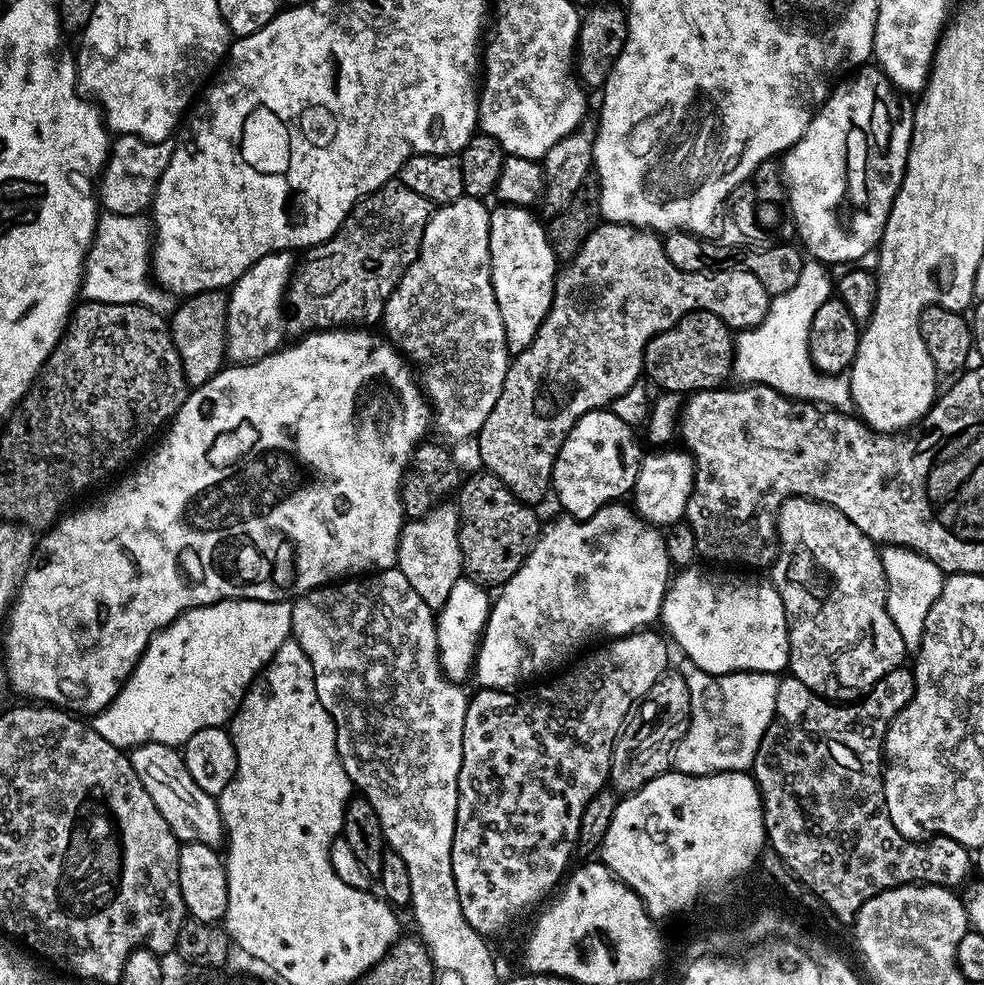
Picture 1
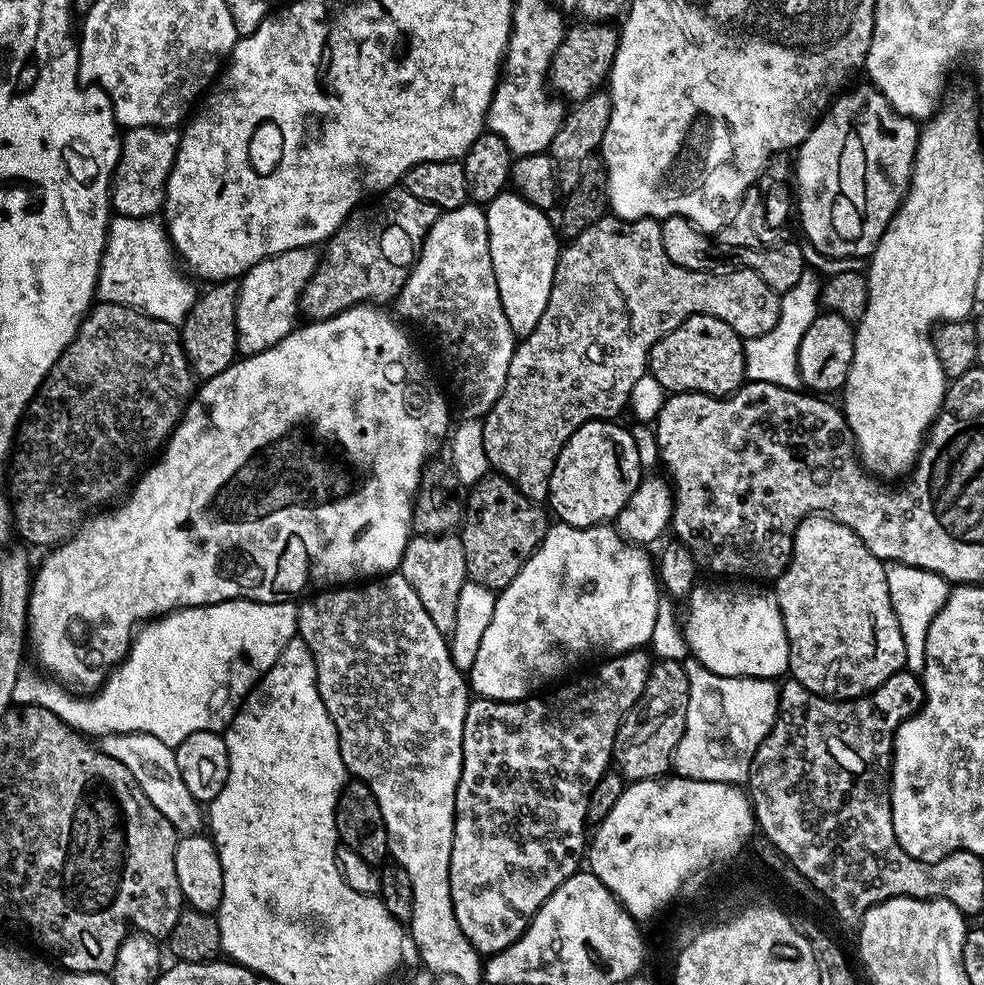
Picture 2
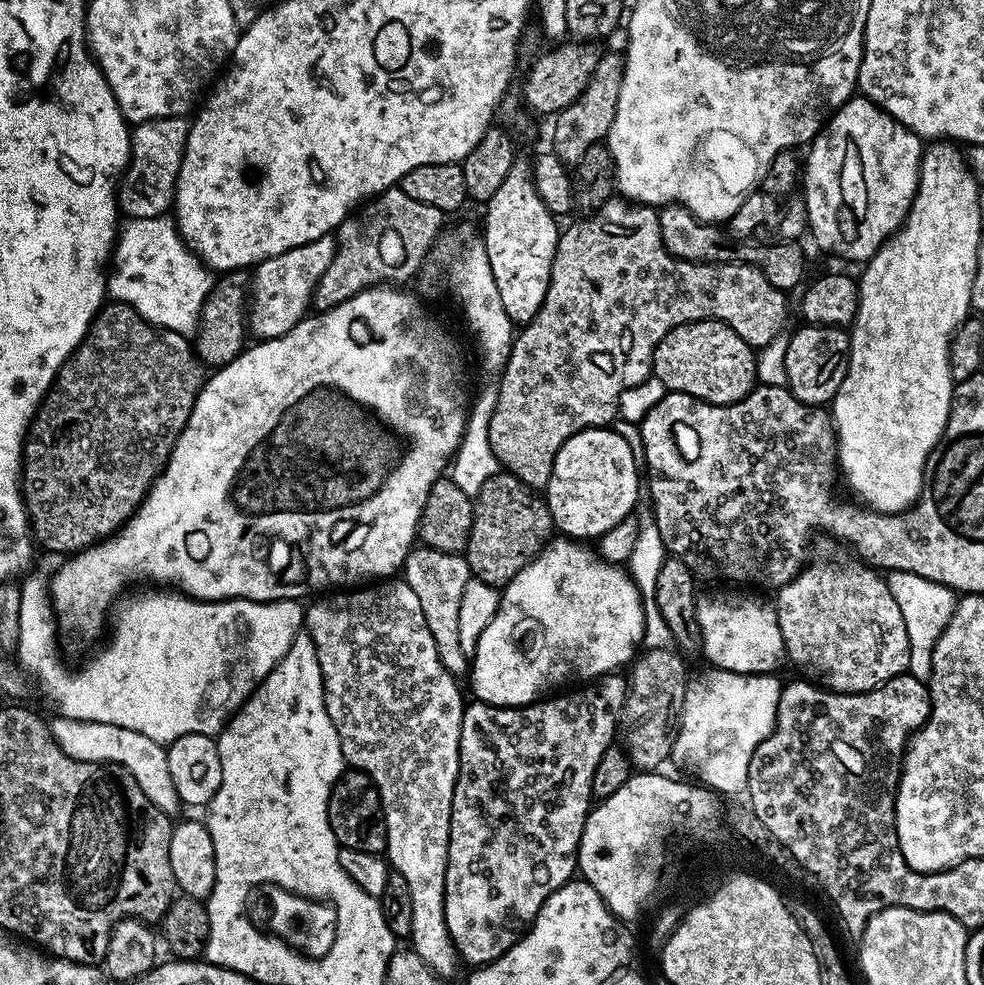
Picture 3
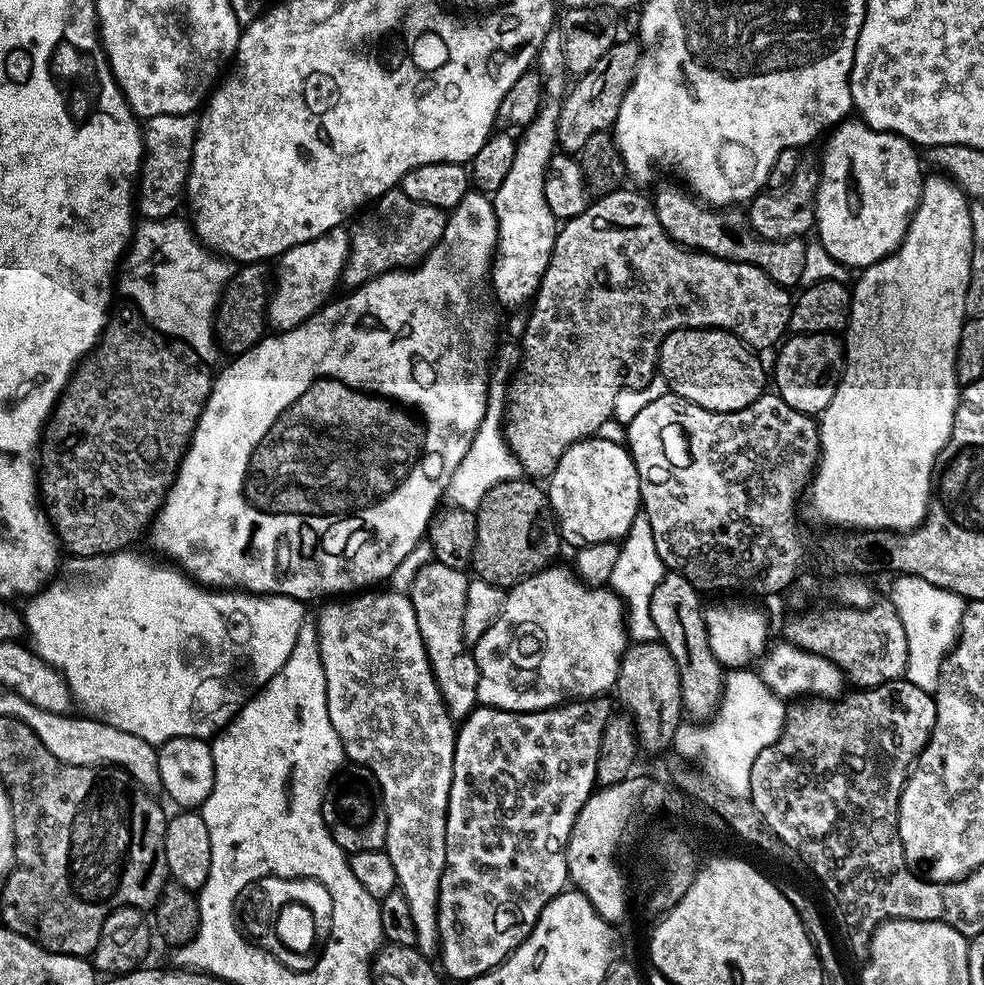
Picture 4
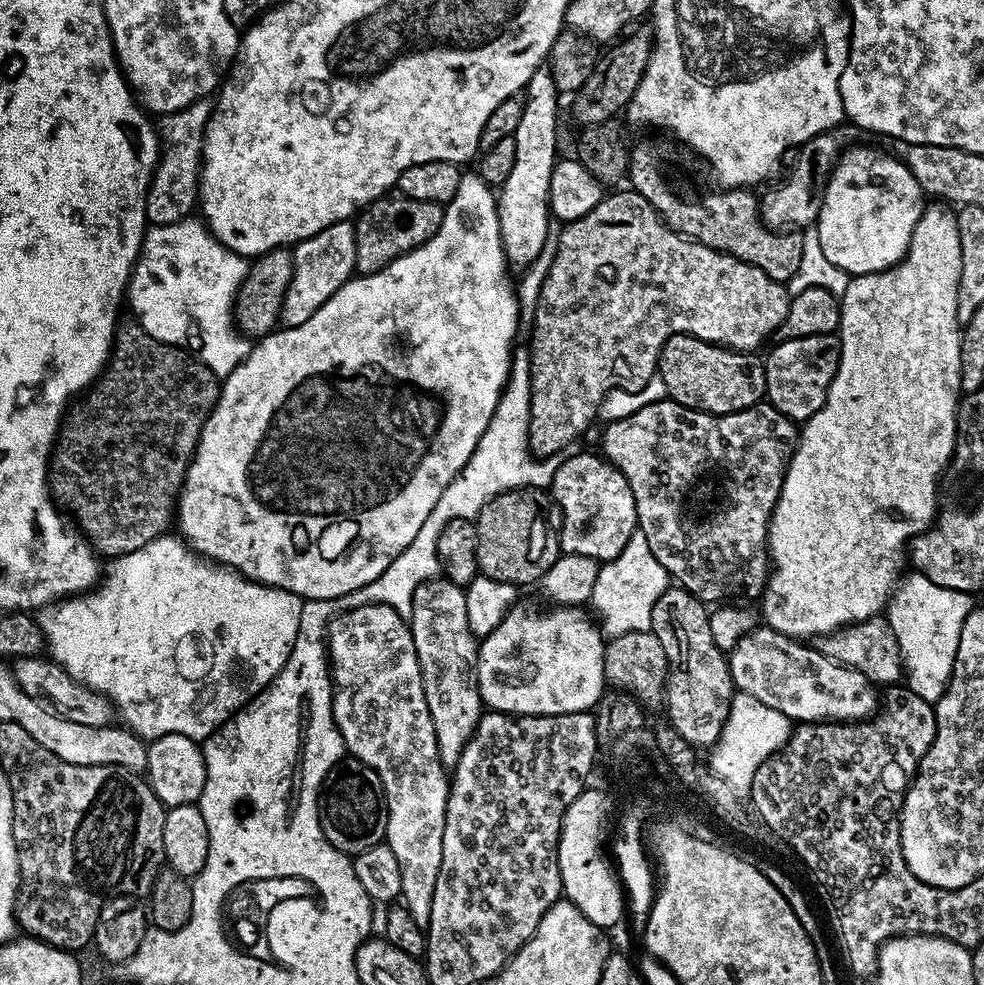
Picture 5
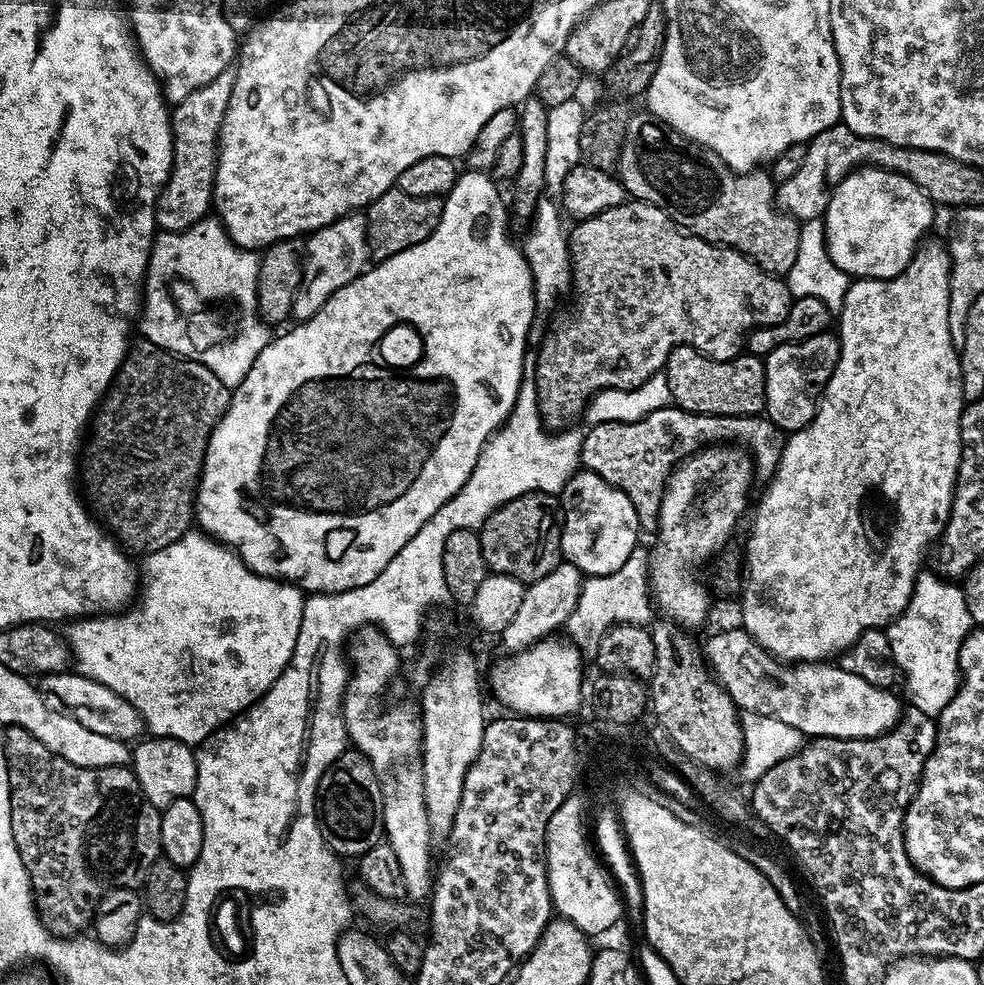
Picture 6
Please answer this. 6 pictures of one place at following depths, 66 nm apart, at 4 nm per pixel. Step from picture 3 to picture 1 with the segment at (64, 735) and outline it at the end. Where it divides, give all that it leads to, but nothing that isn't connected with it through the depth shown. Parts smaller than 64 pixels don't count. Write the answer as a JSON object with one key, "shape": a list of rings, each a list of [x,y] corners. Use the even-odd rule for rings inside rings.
{"shape":[[[138,744],[131,749],[130,759],[134,766],[134,774],[142,778],[142,786],[146,786],[146,794],[154,798],[154,806],[166,818],[170,830],[174,830],[177,840],[189,844],[219,845],[225,839],[224,823],[220,817],[220,805],[217,797],[206,794],[194,778],[190,778],[190,770],[186,770],[183,755],[176,748],[165,744]]]}

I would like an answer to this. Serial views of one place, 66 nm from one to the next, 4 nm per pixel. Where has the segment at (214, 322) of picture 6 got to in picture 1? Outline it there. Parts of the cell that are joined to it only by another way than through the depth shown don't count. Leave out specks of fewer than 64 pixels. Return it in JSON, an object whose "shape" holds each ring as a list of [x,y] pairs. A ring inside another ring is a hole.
{"shape":[[[104,212],[96,222],[96,237],[84,260],[84,300],[107,304],[144,304],[158,313],[173,311],[174,300],[154,283],[150,275],[150,253],[154,243],[152,221],[147,215],[131,216]]]}

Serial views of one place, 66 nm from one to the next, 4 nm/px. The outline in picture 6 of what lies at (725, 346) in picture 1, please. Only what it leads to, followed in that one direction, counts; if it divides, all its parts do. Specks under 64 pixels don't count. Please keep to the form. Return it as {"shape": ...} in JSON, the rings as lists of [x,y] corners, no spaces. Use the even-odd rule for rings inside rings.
{"shape":[[[683,344],[668,355],[662,374],[668,379],[675,407],[684,408],[687,412],[701,412],[703,416],[755,416],[765,411],[764,362],[759,356],[741,354],[733,360],[716,360],[698,348]]]}

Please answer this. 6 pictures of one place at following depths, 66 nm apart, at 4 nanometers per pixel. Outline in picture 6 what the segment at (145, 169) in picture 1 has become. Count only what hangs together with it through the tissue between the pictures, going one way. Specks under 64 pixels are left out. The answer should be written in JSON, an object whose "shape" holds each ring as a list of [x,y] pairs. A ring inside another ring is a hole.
{"shape":[[[235,71],[218,74],[206,86],[194,90],[171,109],[172,169],[156,199],[156,227],[162,232],[184,232],[209,215],[213,207],[212,187],[216,177],[216,153],[220,142],[222,118],[234,90]]]}

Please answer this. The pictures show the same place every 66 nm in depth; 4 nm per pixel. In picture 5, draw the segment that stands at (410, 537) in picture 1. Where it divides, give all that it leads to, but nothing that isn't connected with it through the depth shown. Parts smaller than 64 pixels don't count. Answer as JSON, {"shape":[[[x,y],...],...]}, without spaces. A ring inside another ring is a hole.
{"shape":[[[447,578],[419,584],[412,599],[410,627],[424,679],[426,704],[430,706],[430,718],[434,722],[440,763],[455,766],[482,715],[476,673],[480,649],[478,637],[470,630],[470,622],[466,622],[465,589]]]}

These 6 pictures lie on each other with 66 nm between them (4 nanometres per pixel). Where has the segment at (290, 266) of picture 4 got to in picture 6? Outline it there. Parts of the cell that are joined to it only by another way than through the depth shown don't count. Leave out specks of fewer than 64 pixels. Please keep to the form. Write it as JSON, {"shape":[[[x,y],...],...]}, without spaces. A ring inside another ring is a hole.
{"shape":[[[351,212],[349,216],[338,218],[334,223],[311,233],[306,240],[304,276],[294,298],[292,316],[297,321],[314,318],[314,314],[318,314],[322,306],[326,306],[326,302],[334,293],[342,290],[342,286],[346,286],[365,271],[369,260],[368,221],[360,212]]]}

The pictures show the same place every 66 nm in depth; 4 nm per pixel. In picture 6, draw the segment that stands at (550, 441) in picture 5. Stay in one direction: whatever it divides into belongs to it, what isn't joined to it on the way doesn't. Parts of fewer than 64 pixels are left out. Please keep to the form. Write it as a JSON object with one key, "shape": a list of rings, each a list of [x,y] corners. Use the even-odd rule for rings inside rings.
{"shape":[[[629,198],[625,200],[622,206],[614,206],[610,210],[602,210],[602,214],[598,214],[597,216],[591,216],[590,218],[586,218],[585,220],[579,221],[575,225],[576,229],[571,229],[569,238],[568,238],[568,252],[572,256],[572,282],[571,287],[576,288],[576,316],[572,316],[569,320],[564,320],[560,325],[557,326],[556,329],[553,330],[552,333],[549,334],[548,337],[544,340],[544,345],[540,348],[540,353],[534,357],[534,363],[536,365],[536,389],[538,390],[538,402],[540,403],[540,416],[544,420],[544,427],[549,430],[560,430],[565,426],[571,425],[573,423],[572,420],[576,415],[583,413],[585,411],[586,405],[589,400],[592,399],[593,396],[596,395],[597,392],[605,389],[605,388],[626,388],[626,389],[634,389],[640,387],[641,384],[647,382],[651,376],[657,375],[663,369],[665,362],[668,361],[668,355],[672,353],[678,346],[682,346],[683,344],[689,344],[692,348],[698,348],[700,351],[705,352],[708,356],[712,356],[716,360],[733,360],[735,356],[741,355],[742,349],[746,344],[746,337],[749,332],[754,328],[761,328],[762,326],[774,326],[778,322],[782,322],[782,318],[786,318],[786,314],[790,310],[790,306],[792,305],[792,301],[794,299],[791,292],[788,291],[788,285],[785,283],[781,277],[774,276],[770,272],[764,272],[761,270],[755,262],[749,258],[749,256],[743,256],[741,252],[735,252],[733,248],[726,248],[722,244],[711,244],[710,242],[706,242],[702,238],[698,238],[697,236],[690,236],[685,234],[678,225],[671,220],[670,217],[664,213],[658,206],[654,206],[653,204],[647,204],[644,200],[638,200],[635,198]]]}

